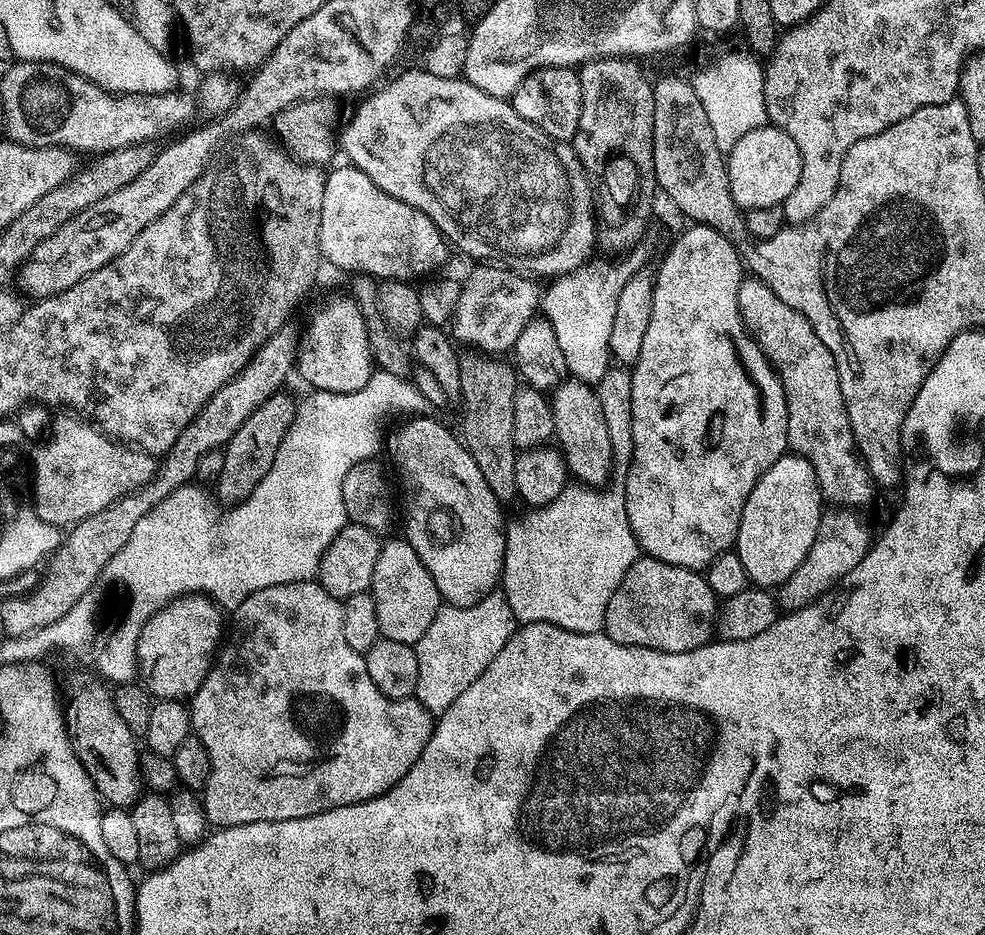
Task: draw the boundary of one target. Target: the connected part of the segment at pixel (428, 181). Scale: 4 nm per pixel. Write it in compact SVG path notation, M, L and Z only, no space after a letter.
M417 70L404 72L401 76L394 77L385 88L379 88L368 94L373 96L363 97L365 100L357 106L352 121L345 126L344 133L339 133L339 147L352 159L349 160L351 167L366 173L374 182L374 186L378 186L386 194L406 202L406 206L414 206L414 210L422 210L422 214L426 214L435 222L453 249L461 248L466 255L477 256L477 261L487 261L491 252L501 252L506 259L521 264L516 266L525 273L535 274L537 277L548 276L547 278L564 276L567 272L573 272L574 269L589 263L591 256L588 255L591 254L592 247L595 249L598 244L594 189L571 143L550 138L545 132L538 130L538 126L526 122L526 118L522 118L522 114L518 114L518 110L514 110L508 100L494 98L486 94L486 90L478 90L478 86L463 78L438 78L438 74Z

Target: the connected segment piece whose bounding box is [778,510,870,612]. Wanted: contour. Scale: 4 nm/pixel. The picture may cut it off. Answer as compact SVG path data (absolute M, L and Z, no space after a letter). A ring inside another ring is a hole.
M828 510L820 518L818 534L814 538L814 546L810 546L810 554L802 558L798 570L786 578L786 582L778 589L778 604L784 612L797 612L806 605L812 604L820 596L831 592L862 558L866 558L870 547L868 528L859 520L852 510Z

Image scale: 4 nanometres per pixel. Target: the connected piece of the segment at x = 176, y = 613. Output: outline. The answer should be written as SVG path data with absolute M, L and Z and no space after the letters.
M185 594L178 596L175 599L169 600L164 607L159 608L151 618L142 626L142 634L136 643L136 666L138 669L139 679L142 681L145 688L156 700L179 700L181 702L187 701L198 690L198 686L202 686L202 682L206 678L208 671L212 669L212 665L218 655L218 649L221 647L222 639L220 640L220 631L225 631L226 620L222 617L221 609L218 607L216 601L208 599L204 594Z

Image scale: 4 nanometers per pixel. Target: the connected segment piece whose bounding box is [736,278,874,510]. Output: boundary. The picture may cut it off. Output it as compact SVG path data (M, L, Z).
M755 278L741 279L736 297L738 310L748 335L756 341L756 345L771 364L772 371L779 378L780 385L784 387L784 397L788 407L789 449L795 455L806 458L810 466L814 466L820 495L829 505L860 510L863 504L868 504L872 500L874 481L856 451L856 439L850 426L846 402L842 398L842 386L834 354L830 354L826 342L822 342L818 334L814 334L814 326L810 326L807 318L798 310L794 310L794 306L786 306L786 302L782 302L782 298L778 298L778 294L774 294L774 290L770 290L770 286L766 286L762 281Z

